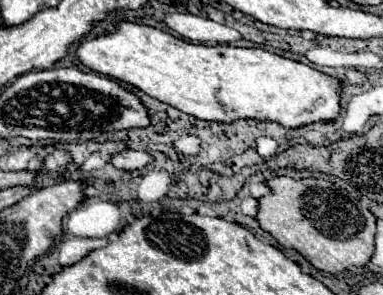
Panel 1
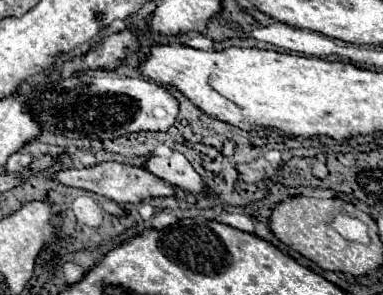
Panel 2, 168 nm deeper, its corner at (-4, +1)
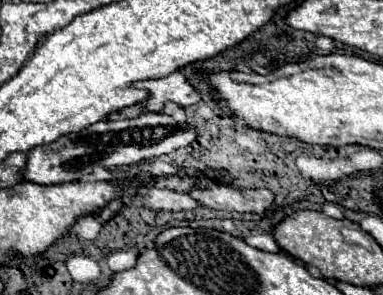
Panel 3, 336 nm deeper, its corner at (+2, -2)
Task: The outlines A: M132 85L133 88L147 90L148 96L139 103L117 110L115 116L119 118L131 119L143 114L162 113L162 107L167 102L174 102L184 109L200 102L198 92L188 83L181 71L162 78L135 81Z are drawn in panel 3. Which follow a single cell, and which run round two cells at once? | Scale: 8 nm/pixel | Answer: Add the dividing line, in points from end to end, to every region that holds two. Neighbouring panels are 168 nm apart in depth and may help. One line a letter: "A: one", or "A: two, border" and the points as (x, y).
A: one

